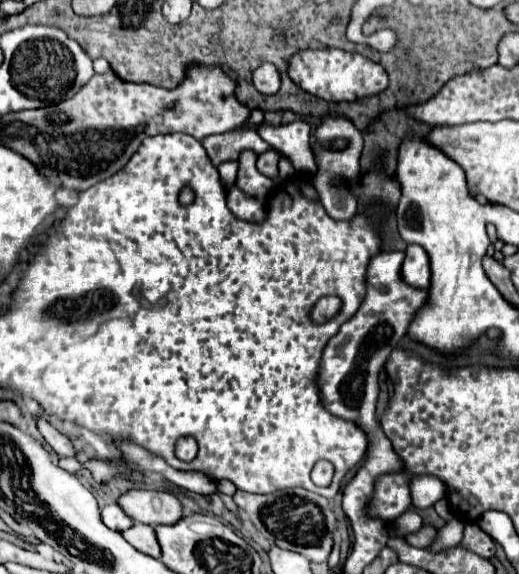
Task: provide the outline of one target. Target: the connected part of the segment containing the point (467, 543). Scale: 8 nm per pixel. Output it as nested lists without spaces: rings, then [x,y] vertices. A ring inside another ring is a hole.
[[[475,522],[465,524],[463,540],[459,542],[459,548],[465,548],[469,552],[475,552],[483,558],[493,558],[495,556],[495,544],[489,534],[485,534]]]

